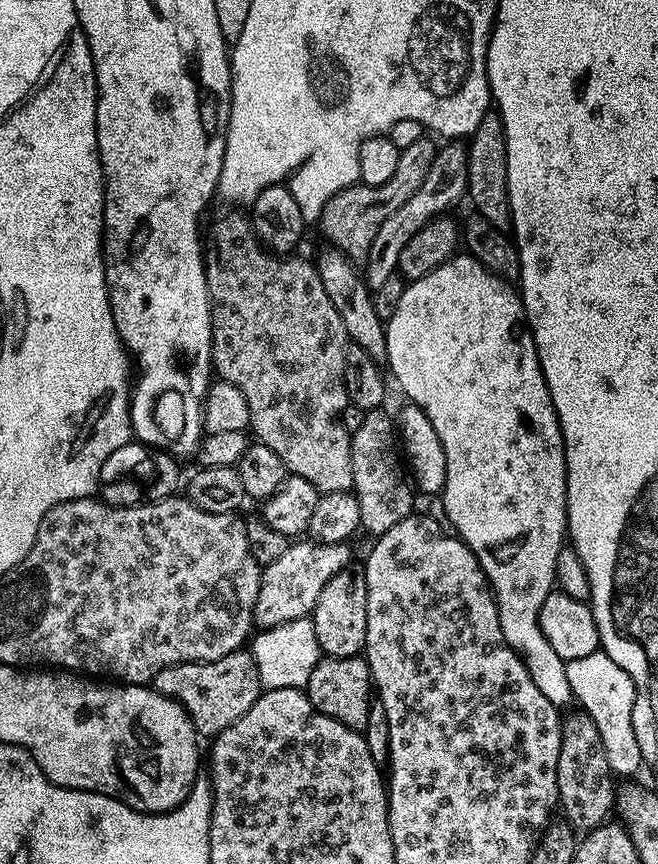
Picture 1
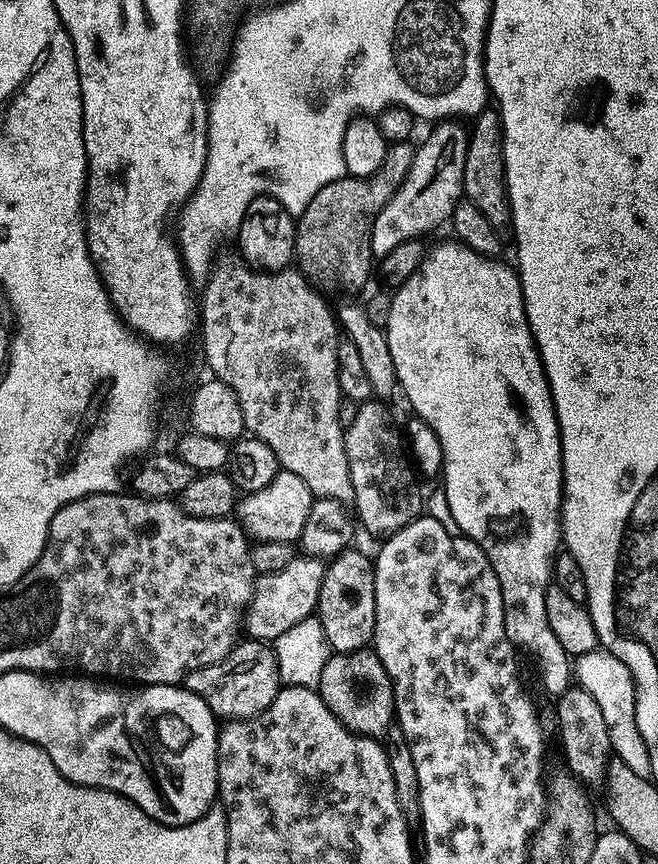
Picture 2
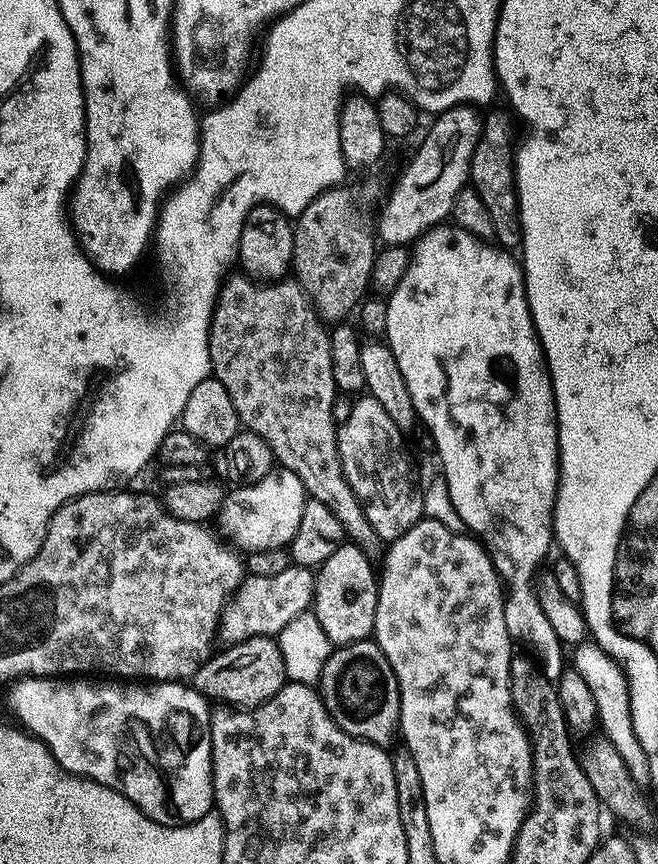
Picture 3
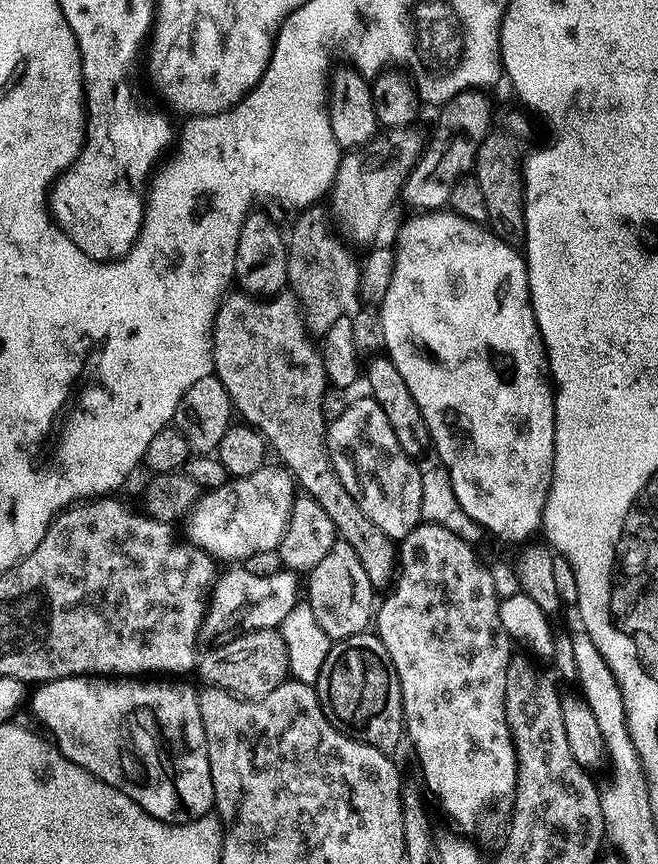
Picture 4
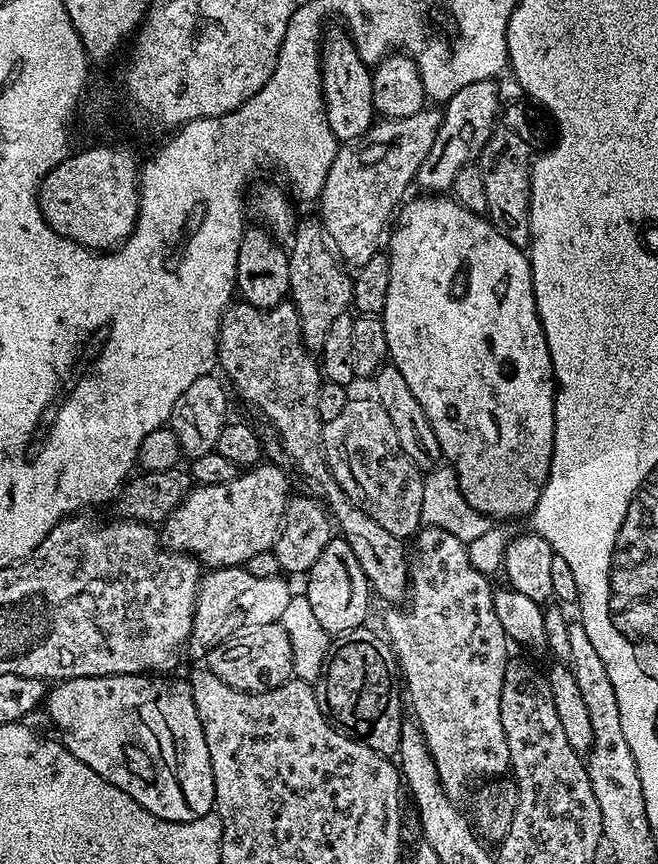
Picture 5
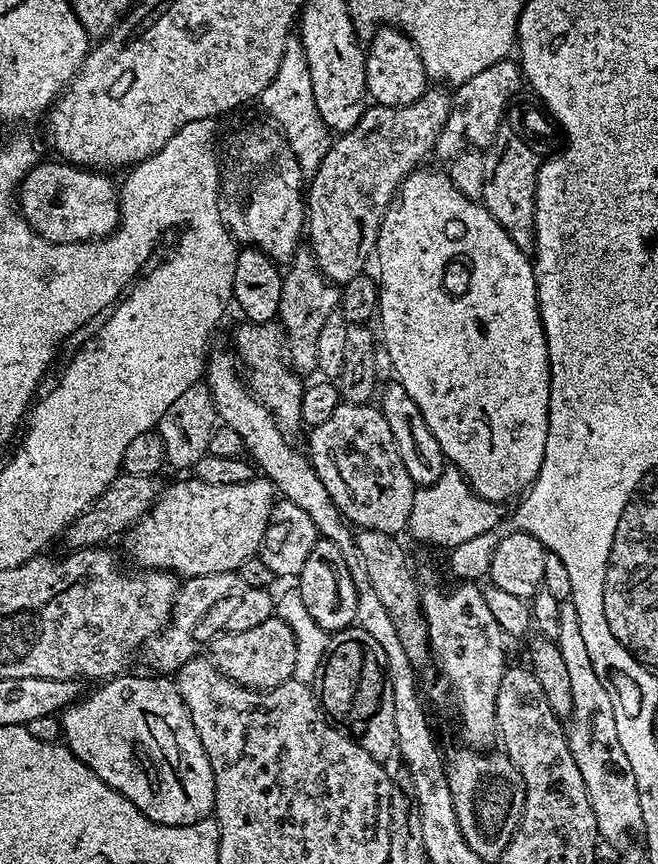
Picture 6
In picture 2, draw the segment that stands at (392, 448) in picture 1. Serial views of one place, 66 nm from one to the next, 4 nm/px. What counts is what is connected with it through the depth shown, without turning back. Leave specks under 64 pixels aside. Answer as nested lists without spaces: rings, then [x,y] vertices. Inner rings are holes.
[[[373,398],[363,401],[356,408],[354,423],[344,429],[344,449],[350,466],[350,478],[354,482],[354,512],[357,512],[355,515],[358,520],[360,515],[360,520],[364,523],[363,531],[371,532],[376,538],[387,538],[421,515],[422,494],[420,498],[420,488],[416,485],[417,473],[406,455],[406,444],[402,439],[401,429],[394,423],[392,415],[381,401]]]

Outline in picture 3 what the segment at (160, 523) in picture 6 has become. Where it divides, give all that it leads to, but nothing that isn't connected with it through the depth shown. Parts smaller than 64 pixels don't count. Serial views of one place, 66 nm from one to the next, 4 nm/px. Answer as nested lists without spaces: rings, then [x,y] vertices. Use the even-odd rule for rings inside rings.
[[[276,466],[258,482],[236,487],[240,488],[234,489],[233,492],[231,489],[225,495],[218,517],[219,523],[224,523],[225,530],[233,536],[231,539],[234,541],[235,547],[248,552],[257,552],[267,548],[282,548],[291,545],[294,534],[298,534],[298,522],[302,522],[302,510],[306,499],[302,478],[298,478],[298,474],[294,474],[290,470]]]

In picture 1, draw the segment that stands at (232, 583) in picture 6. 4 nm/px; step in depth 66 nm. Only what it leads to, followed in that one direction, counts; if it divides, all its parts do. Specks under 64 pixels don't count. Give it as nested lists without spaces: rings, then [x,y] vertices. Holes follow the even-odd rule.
[[[307,542],[289,547],[272,565],[272,573],[260,582],[258,602],[254,609],[254,620],[265,630],[280,628],[292,620],[303,620],[320,602],[325,586],[348,564],[348,544],[344,542]]]

